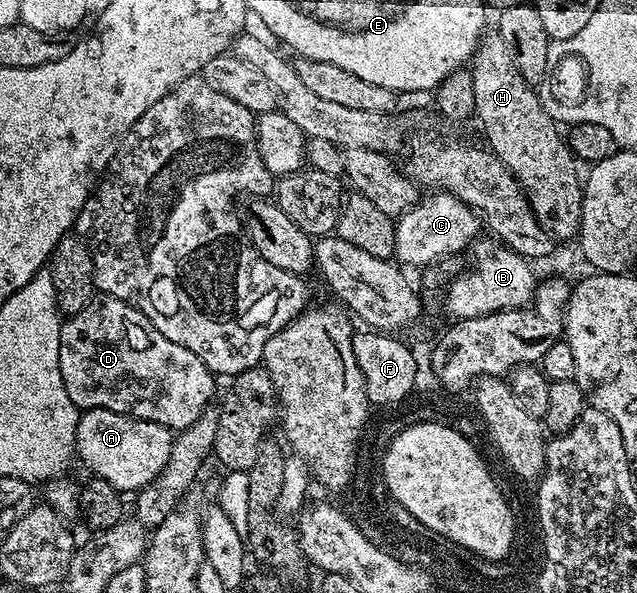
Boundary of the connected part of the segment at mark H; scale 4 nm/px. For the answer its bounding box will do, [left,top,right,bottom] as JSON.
[471,30,585,242]

